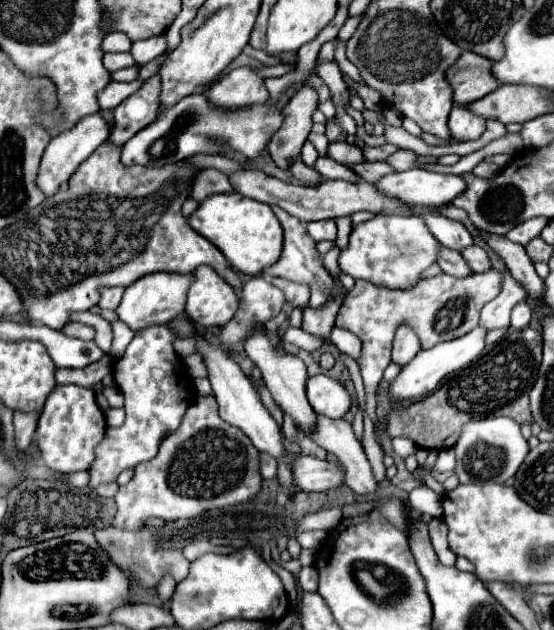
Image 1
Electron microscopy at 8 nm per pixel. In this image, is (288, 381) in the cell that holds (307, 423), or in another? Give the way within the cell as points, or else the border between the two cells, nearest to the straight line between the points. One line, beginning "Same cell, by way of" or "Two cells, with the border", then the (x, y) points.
Same cell, by way of (300, 405)

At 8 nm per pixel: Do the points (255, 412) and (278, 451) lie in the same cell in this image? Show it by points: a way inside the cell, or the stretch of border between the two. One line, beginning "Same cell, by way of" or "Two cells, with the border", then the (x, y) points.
Same cell, by way of (266, 432)

